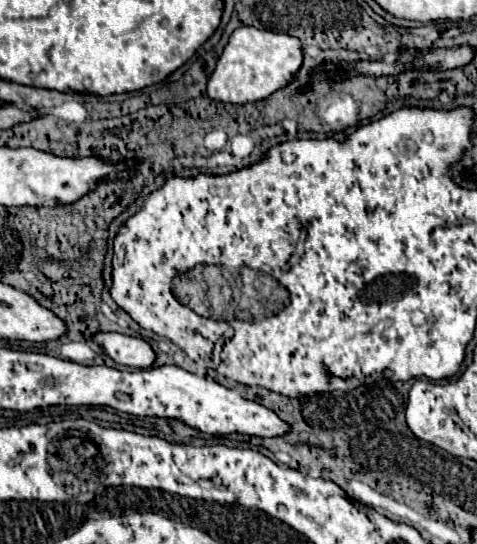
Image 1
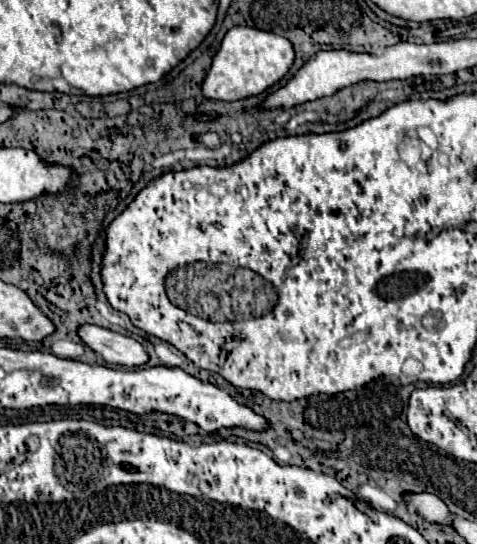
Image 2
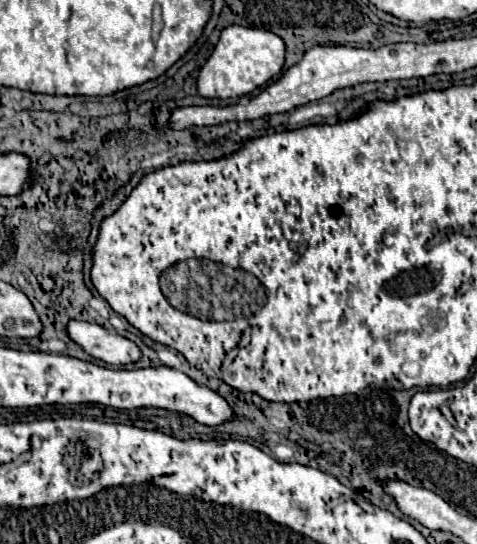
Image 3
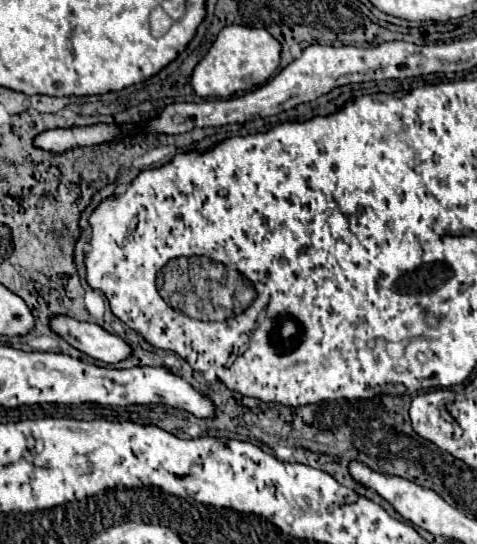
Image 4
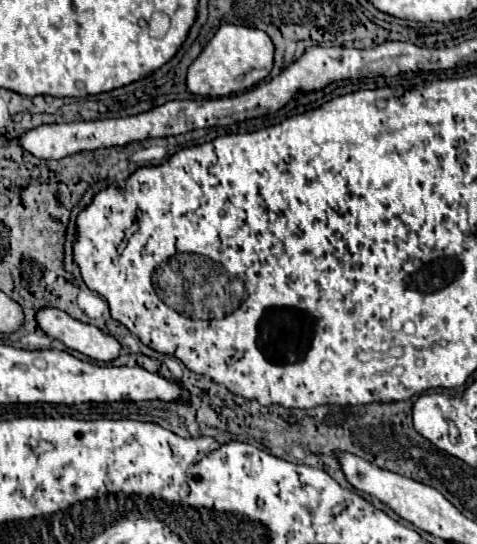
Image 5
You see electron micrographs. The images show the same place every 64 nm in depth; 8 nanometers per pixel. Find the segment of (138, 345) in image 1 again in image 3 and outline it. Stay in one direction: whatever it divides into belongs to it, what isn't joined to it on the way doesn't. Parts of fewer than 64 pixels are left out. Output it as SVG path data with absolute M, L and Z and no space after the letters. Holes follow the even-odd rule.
M70 320L66 324L66 334L90 356L106 364L130 364L140 358L140 350L134 342L124 336L108 334L100 324Z

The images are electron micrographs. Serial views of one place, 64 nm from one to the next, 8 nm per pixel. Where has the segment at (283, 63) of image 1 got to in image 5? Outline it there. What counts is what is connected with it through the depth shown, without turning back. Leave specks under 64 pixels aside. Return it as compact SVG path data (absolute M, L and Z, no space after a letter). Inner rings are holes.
M224 24L214 38L204 46L200 56L190 64L186 74L186 88L196 96L230 96L244 92L264 80L274 66L274 44L266 32L246 26Z

